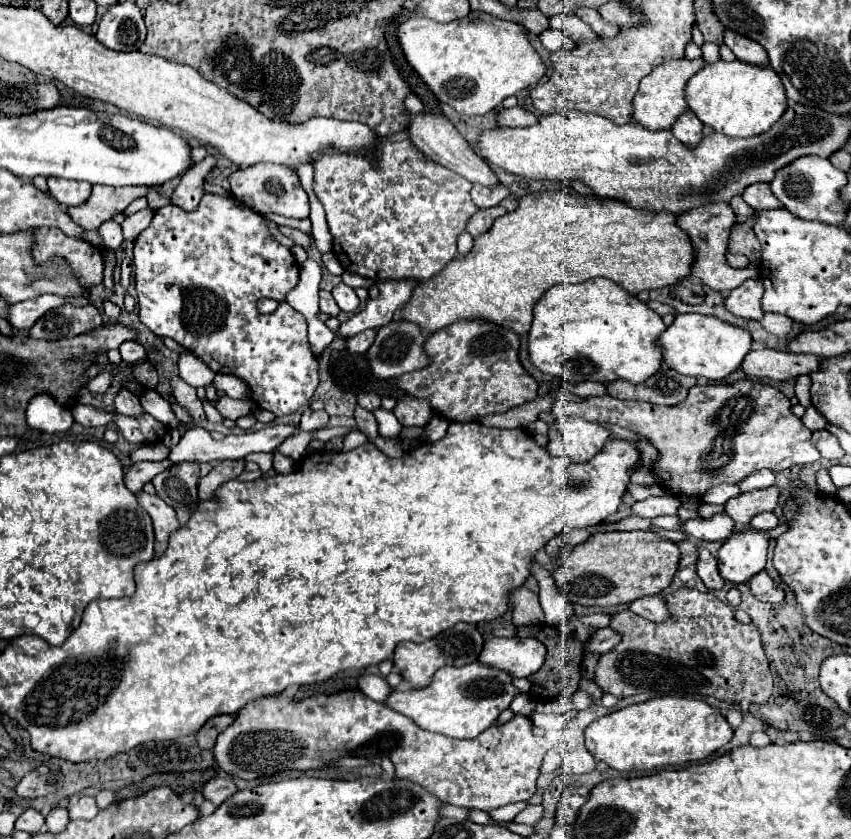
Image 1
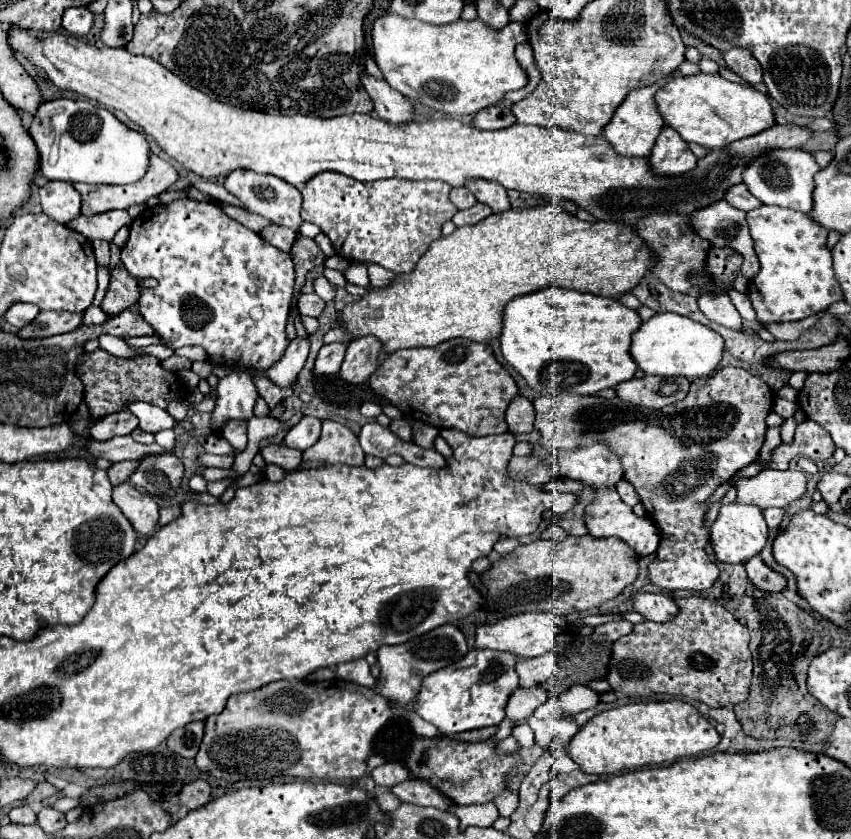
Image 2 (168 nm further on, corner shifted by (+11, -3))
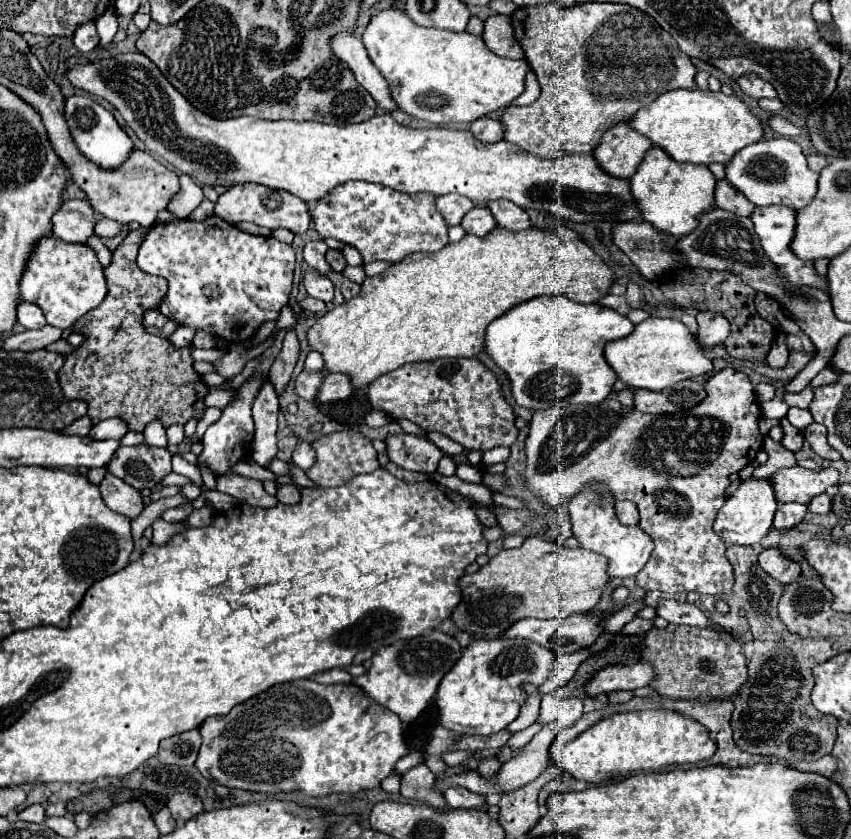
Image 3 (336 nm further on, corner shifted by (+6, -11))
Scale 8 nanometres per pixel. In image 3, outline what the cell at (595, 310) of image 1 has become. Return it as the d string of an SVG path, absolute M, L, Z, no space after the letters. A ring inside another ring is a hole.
M533 297L511 307L487 325L485 353L509 377L511 395L527 409L569 407L577 403L601 403L617 381L615 371L603 357L607 341L633 331L633 323L613 309L597 303L575 303L567 297Z

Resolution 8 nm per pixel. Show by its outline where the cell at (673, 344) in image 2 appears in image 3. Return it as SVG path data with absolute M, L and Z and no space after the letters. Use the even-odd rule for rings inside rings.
M645 319L633 327L633 331L625 339L615 339L605 345L605 359L617 373L619 381L629 385L631 389L649 389L661 391L671 387L677 381L693 379L705 375L713 369L713 363L705 351L697 345L695 337L689 329L675 319Z

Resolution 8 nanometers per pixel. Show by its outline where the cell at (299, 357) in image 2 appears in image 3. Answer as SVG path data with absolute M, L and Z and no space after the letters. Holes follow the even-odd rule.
M253 377L251 381L247 381L239 391L237 391L237 399L227 405L223 409L223 415L217 423L213 423L207 431L205 431L205 437L203 437L203 451L201 455L197 455L197 465L205 465L215 477L219 475L225 475L225 473L231 473L231 467L243 459L249 457L249 443L253 439L253 419L251 419L251 405L257 397L257 391L263 387L263 381L267 379L265 377Z

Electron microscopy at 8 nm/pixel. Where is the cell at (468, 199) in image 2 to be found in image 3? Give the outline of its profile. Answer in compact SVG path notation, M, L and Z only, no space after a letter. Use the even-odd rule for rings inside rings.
M449 193L449 195L441 195L435 199L435 207L437 211L441 213L441 217L445 219L445 223L451 227L451 225L459 225L461 219L465 217L465 213L469 209L473 209L475 205L461 197L461 195L455 195L455 193Z

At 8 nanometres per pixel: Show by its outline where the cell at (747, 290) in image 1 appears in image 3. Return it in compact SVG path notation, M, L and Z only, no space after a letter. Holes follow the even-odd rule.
M709 311L697 313L697 325L699 325L699 331L695 337L703 351L719 345L729 335L729 321L717 313L709 313Z

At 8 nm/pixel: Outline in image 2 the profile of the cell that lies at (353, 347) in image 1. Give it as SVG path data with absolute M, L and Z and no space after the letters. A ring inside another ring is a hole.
M330 343L330 345L324 345L320 349L320 353L318 353L314 373L316 375L336 375L340 371L340 363L344 361L346 347L348 347L346 343Z

